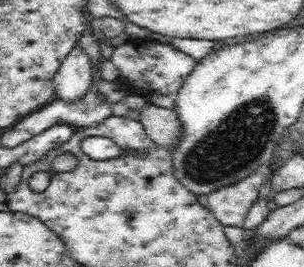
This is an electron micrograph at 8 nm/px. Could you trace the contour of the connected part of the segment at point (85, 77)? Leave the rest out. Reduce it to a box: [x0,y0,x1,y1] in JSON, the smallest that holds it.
[55,44,92,101]

